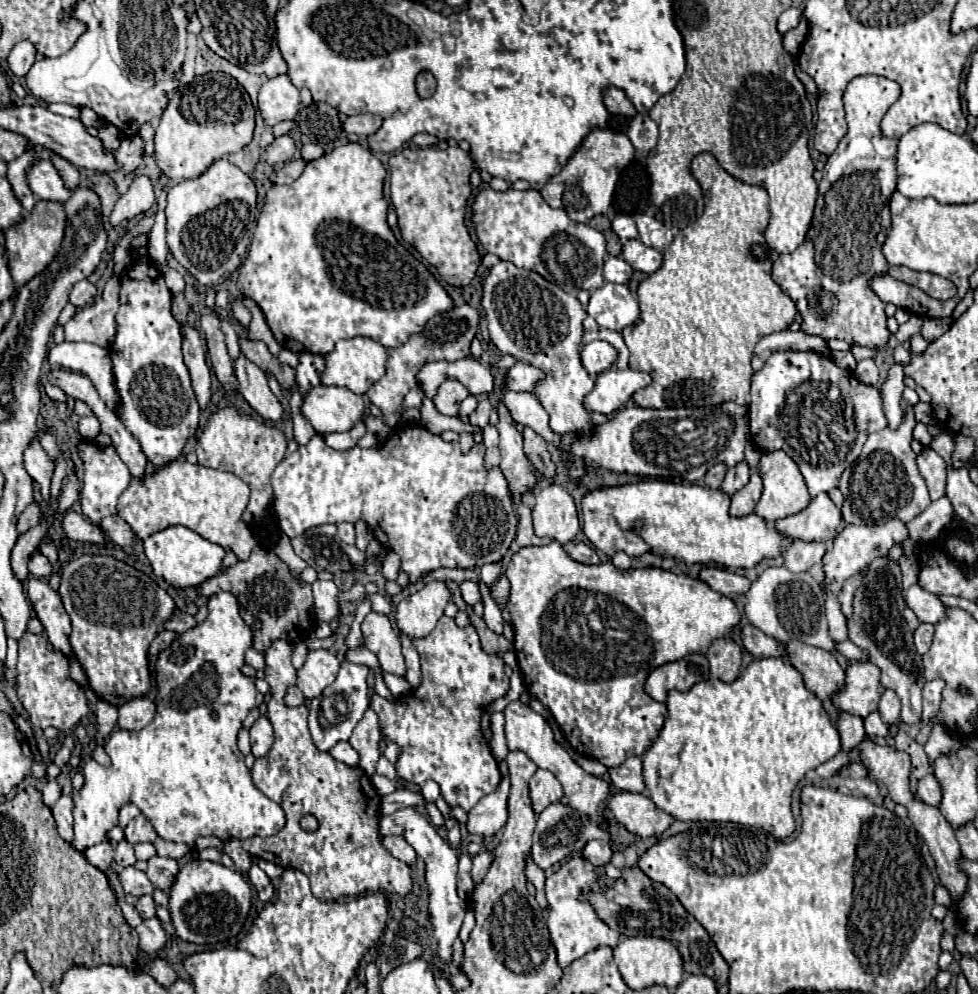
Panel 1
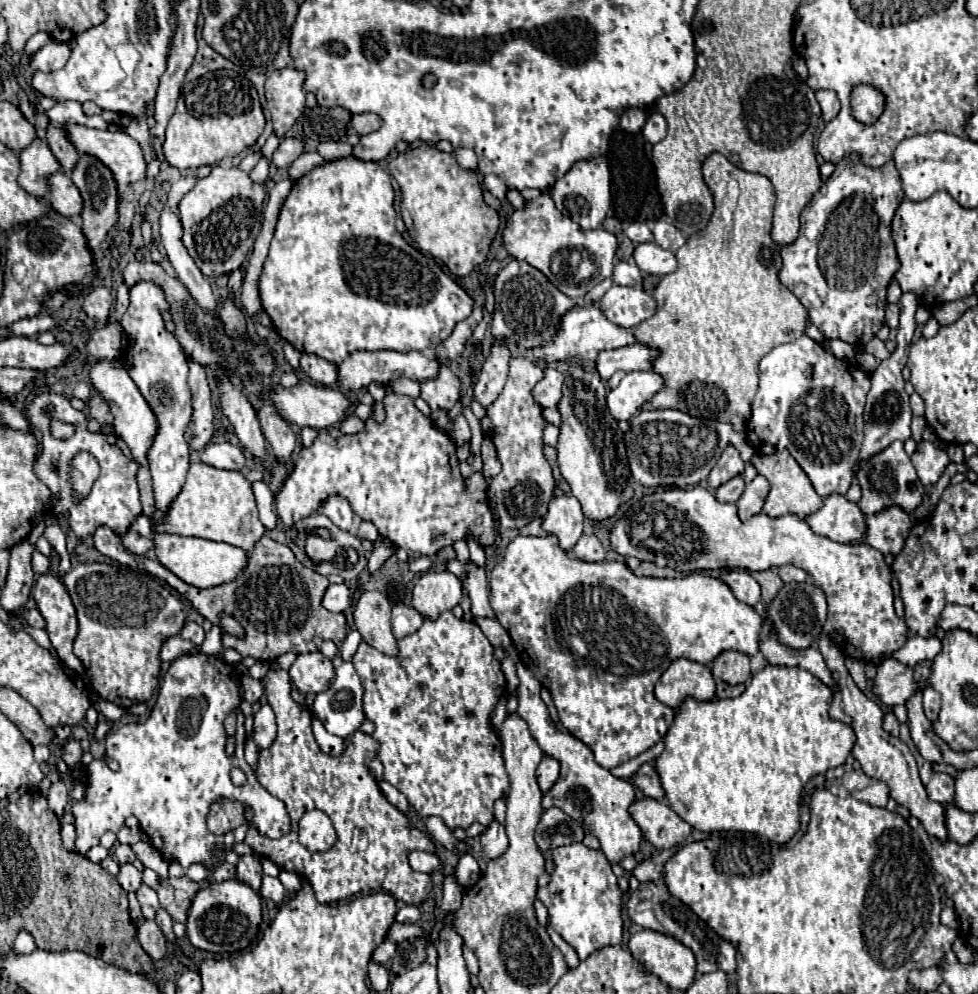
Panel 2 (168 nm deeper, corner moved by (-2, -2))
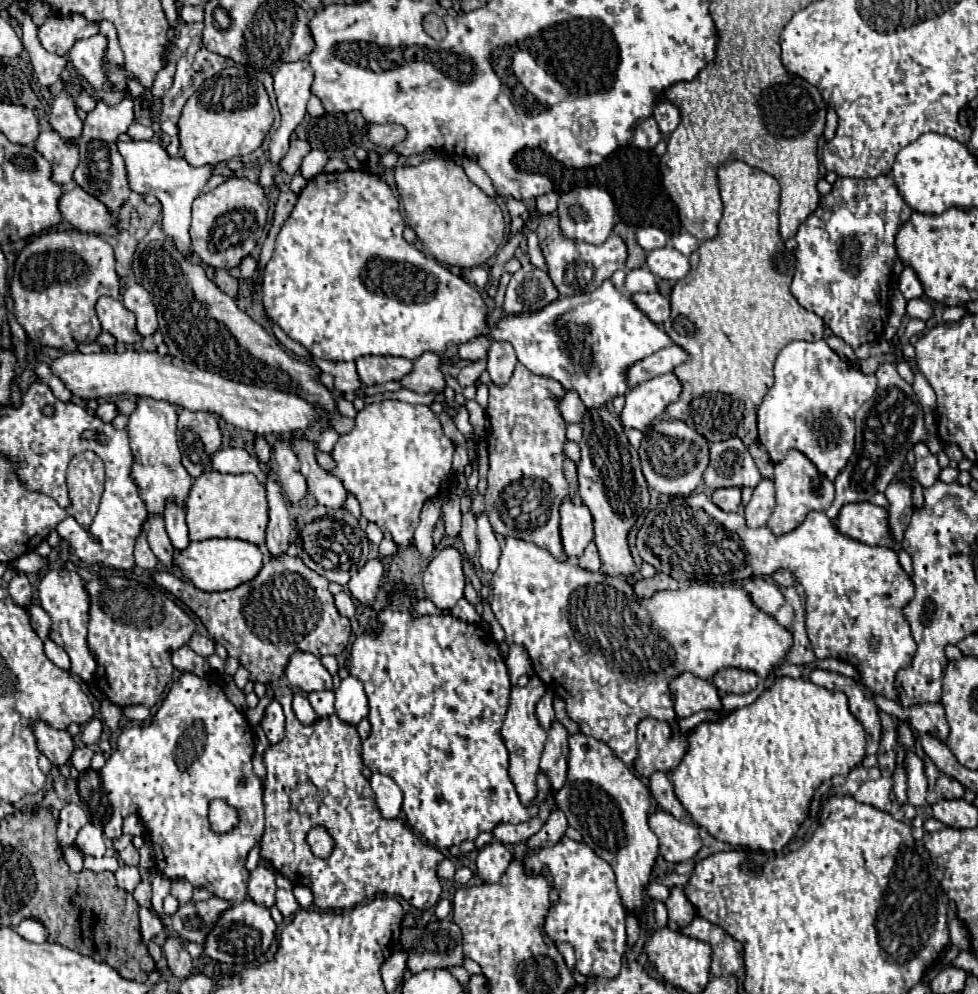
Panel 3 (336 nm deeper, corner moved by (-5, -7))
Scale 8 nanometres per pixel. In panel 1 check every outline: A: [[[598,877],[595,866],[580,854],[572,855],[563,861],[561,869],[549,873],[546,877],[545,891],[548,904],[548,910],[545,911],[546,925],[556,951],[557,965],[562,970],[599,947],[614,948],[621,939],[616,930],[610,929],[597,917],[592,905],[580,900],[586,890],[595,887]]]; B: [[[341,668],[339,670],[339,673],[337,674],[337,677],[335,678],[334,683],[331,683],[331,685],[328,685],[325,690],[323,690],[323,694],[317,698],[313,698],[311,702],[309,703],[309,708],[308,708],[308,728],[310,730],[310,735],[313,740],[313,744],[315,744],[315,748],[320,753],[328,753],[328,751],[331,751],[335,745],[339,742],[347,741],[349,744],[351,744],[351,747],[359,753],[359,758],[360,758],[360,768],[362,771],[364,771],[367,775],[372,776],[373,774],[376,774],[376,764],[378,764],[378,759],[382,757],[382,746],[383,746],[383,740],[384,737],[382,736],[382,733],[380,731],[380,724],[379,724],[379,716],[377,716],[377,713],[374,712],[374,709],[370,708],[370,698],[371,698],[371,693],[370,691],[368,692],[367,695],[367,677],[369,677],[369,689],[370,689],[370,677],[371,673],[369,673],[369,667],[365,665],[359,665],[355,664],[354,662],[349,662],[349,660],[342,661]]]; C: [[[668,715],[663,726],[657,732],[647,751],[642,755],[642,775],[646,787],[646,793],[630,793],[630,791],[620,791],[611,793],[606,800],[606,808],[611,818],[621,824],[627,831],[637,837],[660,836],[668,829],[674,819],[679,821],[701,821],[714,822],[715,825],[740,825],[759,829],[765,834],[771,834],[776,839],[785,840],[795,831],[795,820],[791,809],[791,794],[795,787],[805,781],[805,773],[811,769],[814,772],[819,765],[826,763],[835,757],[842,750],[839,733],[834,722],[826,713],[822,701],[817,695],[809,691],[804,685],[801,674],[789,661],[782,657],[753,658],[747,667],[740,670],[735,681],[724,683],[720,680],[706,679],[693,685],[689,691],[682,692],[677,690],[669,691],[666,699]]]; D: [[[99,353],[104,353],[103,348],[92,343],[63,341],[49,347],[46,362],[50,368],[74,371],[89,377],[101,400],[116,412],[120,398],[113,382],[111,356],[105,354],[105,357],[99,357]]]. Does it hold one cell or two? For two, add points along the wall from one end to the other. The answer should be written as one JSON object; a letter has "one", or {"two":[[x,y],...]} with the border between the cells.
{"A":"one","B":{"two":[[369,708],[364,712],[360,721],[352,730],[348,742]]},"C":{"two":[[646,792],[661,809],[674,818]]},"D":"one"}

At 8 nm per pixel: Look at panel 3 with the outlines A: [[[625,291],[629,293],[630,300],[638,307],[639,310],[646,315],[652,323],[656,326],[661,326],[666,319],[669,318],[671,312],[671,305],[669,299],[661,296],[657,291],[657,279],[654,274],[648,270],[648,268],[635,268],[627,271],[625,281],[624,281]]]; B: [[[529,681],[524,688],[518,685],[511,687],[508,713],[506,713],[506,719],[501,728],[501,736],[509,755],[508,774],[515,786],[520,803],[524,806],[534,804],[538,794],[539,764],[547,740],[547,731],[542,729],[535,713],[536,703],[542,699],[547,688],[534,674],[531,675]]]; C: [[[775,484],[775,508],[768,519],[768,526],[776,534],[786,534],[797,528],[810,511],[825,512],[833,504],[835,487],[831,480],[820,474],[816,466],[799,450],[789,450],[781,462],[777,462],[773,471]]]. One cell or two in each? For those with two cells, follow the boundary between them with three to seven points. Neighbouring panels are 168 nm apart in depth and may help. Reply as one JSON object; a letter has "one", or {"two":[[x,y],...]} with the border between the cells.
{"A":{"two":[[657,291],[635,292],[630,295]]},"B":"one","C":"one"}

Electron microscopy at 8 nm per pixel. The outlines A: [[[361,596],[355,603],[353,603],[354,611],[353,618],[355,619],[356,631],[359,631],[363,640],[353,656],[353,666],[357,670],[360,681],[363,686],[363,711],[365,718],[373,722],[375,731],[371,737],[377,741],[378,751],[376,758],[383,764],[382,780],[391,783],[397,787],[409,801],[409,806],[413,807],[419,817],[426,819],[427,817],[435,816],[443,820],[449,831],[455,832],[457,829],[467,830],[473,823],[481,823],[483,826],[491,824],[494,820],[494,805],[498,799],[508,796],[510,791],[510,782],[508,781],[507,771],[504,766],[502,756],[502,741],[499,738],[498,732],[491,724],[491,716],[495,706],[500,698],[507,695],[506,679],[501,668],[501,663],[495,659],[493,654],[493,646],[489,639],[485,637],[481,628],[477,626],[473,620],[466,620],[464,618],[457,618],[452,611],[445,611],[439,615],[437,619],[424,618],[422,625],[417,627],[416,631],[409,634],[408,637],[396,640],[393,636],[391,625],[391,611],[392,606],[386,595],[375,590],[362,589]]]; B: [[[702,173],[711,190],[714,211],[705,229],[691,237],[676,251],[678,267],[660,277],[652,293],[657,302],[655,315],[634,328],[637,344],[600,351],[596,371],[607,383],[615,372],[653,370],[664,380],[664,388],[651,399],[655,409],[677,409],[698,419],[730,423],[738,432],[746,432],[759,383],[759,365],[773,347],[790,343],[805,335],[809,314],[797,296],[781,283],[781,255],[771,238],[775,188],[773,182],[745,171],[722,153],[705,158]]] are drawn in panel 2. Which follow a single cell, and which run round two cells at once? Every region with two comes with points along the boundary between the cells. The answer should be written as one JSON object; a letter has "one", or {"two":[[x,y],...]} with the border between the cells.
{"A":{"two":[[363,640],[389,655],[397,652],[396,640]]},"B":{"two":[[638,342],[654,346],[661,352],[652,363],[652,369]]}}

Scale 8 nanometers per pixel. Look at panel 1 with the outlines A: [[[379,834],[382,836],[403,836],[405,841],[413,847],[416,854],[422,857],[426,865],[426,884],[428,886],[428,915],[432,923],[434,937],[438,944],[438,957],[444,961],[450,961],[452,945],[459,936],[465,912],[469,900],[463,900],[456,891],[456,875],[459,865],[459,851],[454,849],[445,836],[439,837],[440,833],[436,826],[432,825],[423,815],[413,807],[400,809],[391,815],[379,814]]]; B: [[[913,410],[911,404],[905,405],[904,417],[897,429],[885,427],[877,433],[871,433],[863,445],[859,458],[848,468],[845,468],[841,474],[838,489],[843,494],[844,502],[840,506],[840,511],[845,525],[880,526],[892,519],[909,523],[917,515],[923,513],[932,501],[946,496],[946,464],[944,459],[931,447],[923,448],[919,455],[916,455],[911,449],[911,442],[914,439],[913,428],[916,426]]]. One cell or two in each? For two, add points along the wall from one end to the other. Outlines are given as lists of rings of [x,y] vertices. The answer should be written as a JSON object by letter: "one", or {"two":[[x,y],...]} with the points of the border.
{"A":"one","B":{"two":[[916,455],[915,461],[918,472],[926,484],[927,492],[932,500]]}}

